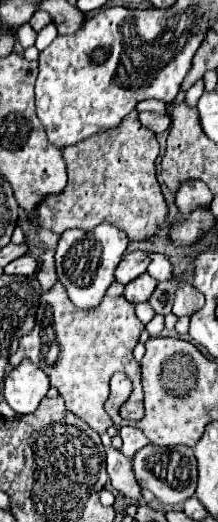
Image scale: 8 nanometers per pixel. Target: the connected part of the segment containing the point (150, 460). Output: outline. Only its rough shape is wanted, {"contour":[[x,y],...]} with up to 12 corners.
{"contour":[[148,444],[132,458],[140,488],[164,504],[194,496],[188,446]]}

